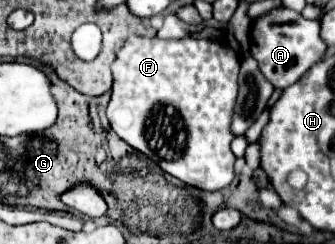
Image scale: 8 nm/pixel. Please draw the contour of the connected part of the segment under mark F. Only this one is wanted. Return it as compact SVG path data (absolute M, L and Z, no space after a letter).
M132 35L118 51L112 63L112 99L108 103L108 121L114 133L140 153L152 153L152 159L170 175L180 181L218 191L234 179L236 155L230 149L234 133L230 131L230 115L238 99L238 71L240 55L228 45L226 37L220 39L160 39Z

